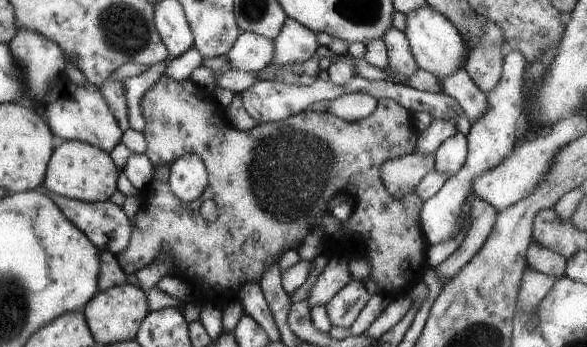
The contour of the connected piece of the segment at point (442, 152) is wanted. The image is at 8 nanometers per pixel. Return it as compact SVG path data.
M460 132L450 136L435 152L438 171L450 177L465 164L468 155L468 140Z

